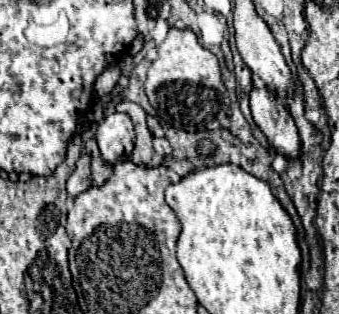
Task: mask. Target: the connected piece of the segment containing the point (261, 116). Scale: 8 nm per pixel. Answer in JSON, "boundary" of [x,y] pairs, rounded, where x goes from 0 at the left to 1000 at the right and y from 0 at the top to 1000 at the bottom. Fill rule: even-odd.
{"boundary":[[[749,277],[737,290],[737,341],[755,398],[791,436],[791,455],[808,481],[850,506],[891,494],[885,481],[891,455],[867,379],[844,354],[844,334],[832,322],[814,322],[808,296],[791,296],[785,277],[779,283]]]}

